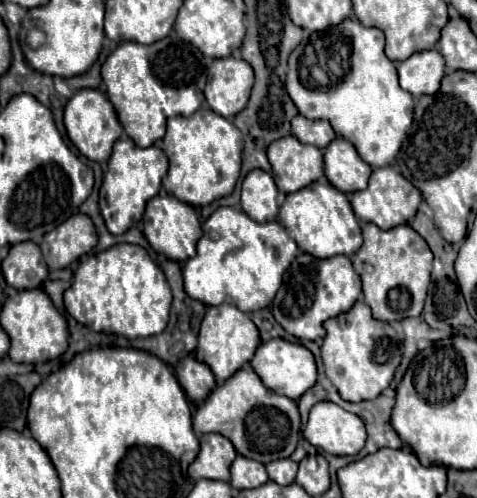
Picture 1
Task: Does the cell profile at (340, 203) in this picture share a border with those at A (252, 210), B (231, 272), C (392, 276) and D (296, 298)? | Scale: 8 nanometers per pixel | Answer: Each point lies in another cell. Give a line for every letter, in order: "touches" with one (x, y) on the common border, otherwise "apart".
A: touches (278, 210)
B: touches (288, 233)
C: touches (362, 243)
D: touches (323, 258)

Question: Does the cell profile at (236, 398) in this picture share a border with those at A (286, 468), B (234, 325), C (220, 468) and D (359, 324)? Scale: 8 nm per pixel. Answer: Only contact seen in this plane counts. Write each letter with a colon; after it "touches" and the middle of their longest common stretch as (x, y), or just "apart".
A: touches (277, 459)
B: touches (232, 373)
C: touches (224, 436)
D: apart

